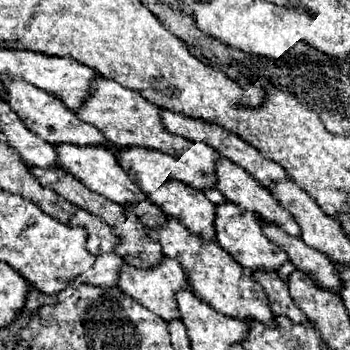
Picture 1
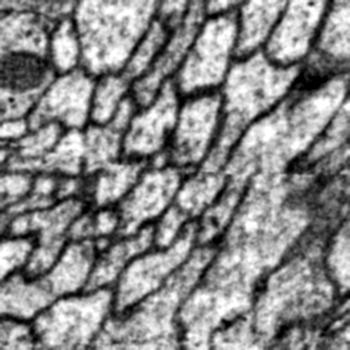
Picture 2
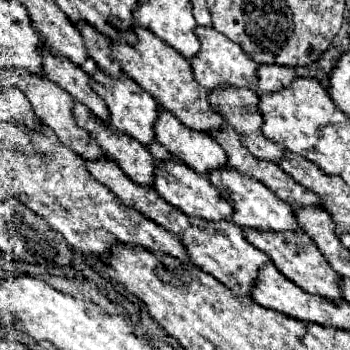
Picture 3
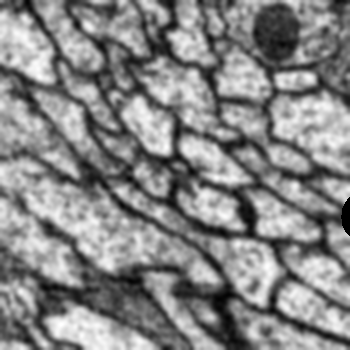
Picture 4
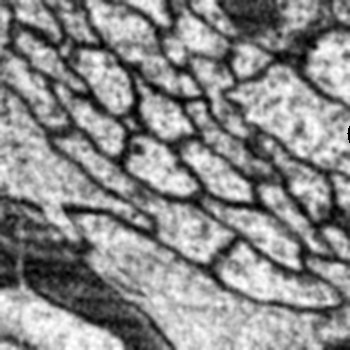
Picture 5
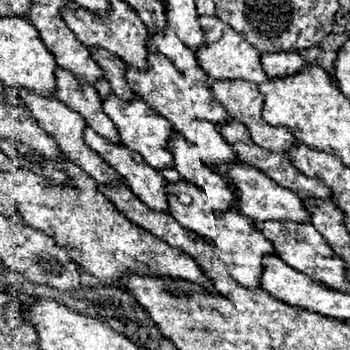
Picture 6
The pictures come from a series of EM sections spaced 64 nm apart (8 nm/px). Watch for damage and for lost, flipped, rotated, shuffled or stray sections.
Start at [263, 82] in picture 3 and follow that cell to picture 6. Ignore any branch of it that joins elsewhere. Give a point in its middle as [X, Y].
[283, 64]

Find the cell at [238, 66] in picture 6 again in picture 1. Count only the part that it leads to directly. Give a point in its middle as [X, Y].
[154, 287]

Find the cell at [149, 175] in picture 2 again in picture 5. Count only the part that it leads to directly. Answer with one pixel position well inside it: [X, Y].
[111, 84]

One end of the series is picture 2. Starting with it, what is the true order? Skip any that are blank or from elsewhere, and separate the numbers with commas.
2, 4, 6, 3, 1, 5

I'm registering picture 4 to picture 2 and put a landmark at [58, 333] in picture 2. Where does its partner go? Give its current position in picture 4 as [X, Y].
[21, 40]

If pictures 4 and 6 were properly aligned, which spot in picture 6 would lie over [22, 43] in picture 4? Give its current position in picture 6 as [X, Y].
[26, 58]

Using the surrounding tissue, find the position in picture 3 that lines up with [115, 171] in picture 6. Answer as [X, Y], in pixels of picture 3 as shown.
[111, 156]

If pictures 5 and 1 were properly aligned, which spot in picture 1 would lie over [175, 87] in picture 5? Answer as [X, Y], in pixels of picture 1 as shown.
[180, 242]

